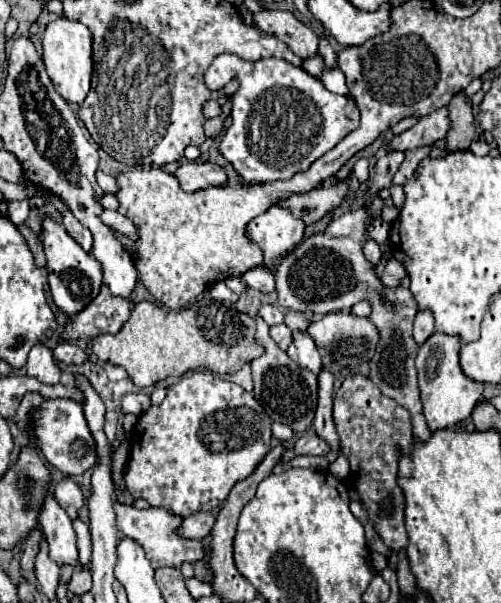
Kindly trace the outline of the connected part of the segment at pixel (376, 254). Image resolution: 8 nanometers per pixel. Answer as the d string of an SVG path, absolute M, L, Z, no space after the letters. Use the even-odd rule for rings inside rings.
M371 238L365 240L365 244L363 244L363 254L365 254L365 258L369 260L369 264L373 264L373 266L377 266L379 260L381 260L381 248L379 248L379 244L373 242Z

